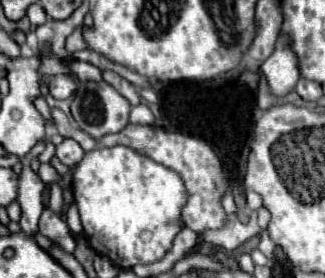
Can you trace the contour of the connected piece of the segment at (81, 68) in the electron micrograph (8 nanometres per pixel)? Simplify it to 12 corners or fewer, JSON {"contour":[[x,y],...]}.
{"contour":[[73,60],[67,66],[85,80],[101,82],[101,70],[93,64]]}

